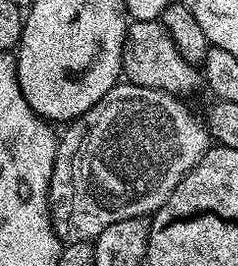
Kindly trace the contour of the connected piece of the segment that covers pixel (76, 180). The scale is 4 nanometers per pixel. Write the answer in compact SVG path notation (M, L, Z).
M116 84L104 96L100 102L93 104L93 108L89 108L89 112L85 112L83 117L76 118L74 122L66 127L67 130L58 139L57 146L62 151L61 157L55 163L54 181L58 188L52 189L49 194L49 202L53 209L50 211L51 227L54 228L55 234L59 237L60 243L66 244L70 242L91 242L105 228L109 228L109 224L117 224L117 220L129 220L130 218L147 218L154 215L155 211L160 210L165 204L165 200L177 188L177 184L181 184L181 180L193 169L199 161L202 160L203 154L212 145L213 139L207 132L206 125L202 121L195 119L195 114L186 106L186 101L180 100L176 95L166 94L160 90L153 88L141 88L130 84Z

